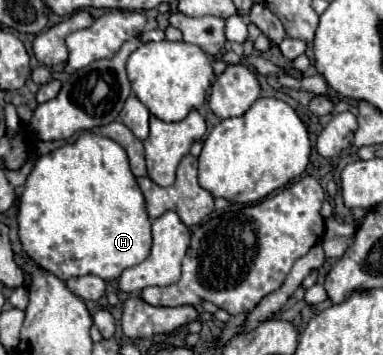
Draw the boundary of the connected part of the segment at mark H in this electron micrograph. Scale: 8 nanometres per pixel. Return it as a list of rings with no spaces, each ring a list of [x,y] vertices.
[[[84,133],[74,145],[60,147],[40,157],[26,179],[18,209],[18,237],[22,249],[44,271],[68,281],[70,277],[98,275],[106,281],[120,277],[126,267],[138,265],[150,253],[150,217],[146,213],[144,195],[130,171],[124,149],[94,133]]]

